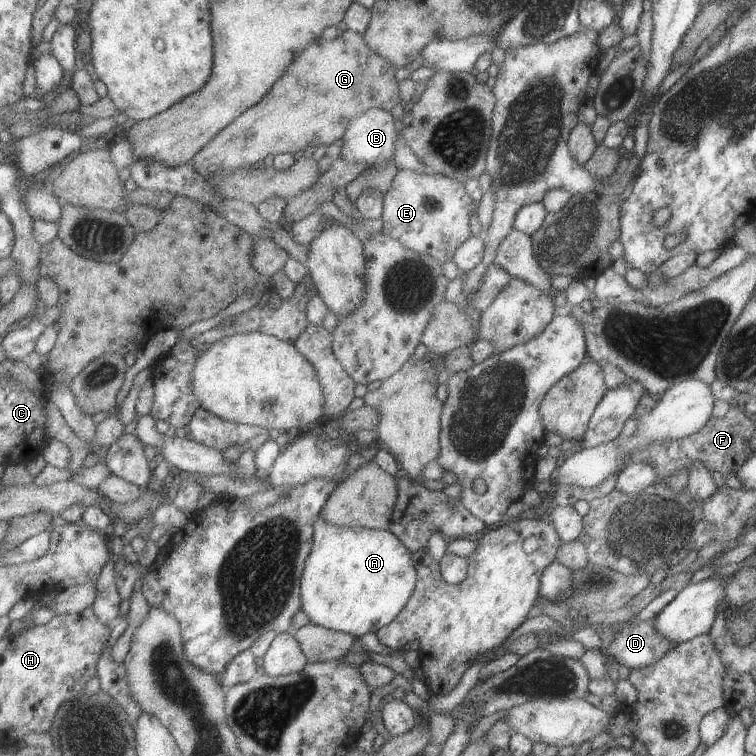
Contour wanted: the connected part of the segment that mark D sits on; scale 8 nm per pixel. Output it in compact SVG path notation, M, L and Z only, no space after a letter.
M656 616L647 620L633 618L629 622L611 624L613 639L606 647L601 647L604 656L613 658L615 663L623 665L629 671L659 660L677 644L669 642L663 634L657 632L655 621Z

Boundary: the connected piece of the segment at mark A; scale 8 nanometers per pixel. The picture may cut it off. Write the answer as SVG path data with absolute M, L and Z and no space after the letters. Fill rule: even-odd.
M323 516L314 528L314 548L302 579L302 610L310 622L359 639L398 619L419 581L413 553L402 540L385 529L335 526Z

